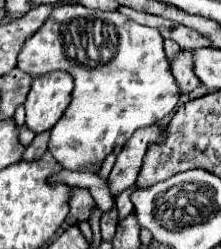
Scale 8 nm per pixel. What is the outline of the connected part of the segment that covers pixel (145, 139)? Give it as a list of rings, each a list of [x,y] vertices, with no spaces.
[[[151,125],[147,129],[135,131],[133,137],[127,141],[127,145],[123,145],[121,153],[117,155],[115,167],[107,179],[107,185],[113,197],[119,197],[125,189],[129,189],[137,181],[149,143],[161,141],[161,135],[163,135],[163,129],[159,125]]]

